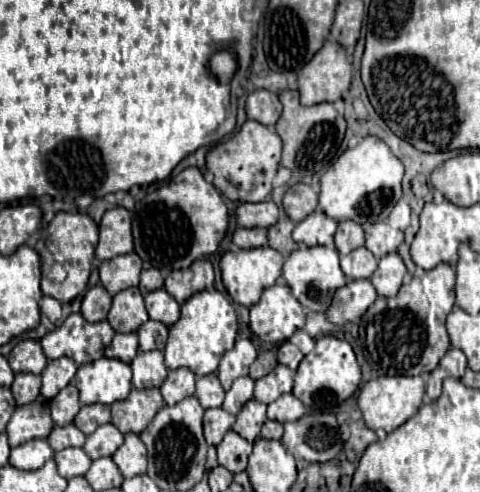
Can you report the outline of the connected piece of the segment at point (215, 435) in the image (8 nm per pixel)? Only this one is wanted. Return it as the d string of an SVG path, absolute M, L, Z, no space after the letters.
M208 408L204 412L204 438L210 446L220 444L220 440L224 438L224 434L228 430L232 430L234 424L234 416L224 412L222 408Z

